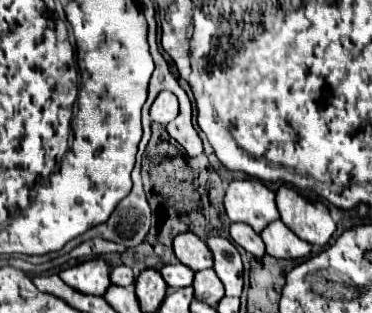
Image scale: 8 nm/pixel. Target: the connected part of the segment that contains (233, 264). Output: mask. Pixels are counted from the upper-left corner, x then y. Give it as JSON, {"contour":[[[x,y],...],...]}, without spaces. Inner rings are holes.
{"contour":[[[210,236],[206,244],[214,254],[214,270],[226,288],[226,296],[240,296],[244,286],[240,252],[230,240],[222,236]]]}

